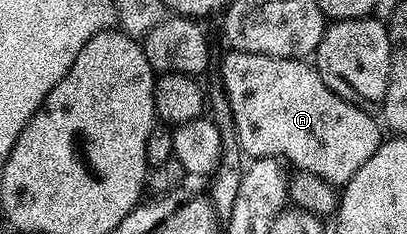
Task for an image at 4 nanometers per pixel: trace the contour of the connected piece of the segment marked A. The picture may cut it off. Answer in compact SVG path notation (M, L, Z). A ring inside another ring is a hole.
M232 49L226 53L219 66L219 74L223 77L221 89L227 93L229 100L238 149L248 159L282 156L296 171L315 173L331 186L342 188L354 176L357 168L361 168L361 164L365 164L365 160L377 152L380 142L384 141L385 134L376 115L337 96L337 92L333 92L329 84L321 80L318 70L310 61L274 58Z

